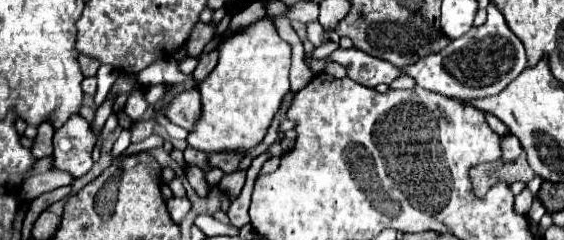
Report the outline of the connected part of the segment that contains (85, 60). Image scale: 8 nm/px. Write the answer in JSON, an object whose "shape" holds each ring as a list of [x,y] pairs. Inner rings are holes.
{"shape":[[[80,56],[80,68],[82,68],[82,74],[84,76],[96,76],[98,68],[100,68],[100,62],[96,62],[96,58],[88,58],[88,56]]]}

